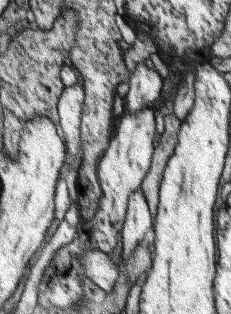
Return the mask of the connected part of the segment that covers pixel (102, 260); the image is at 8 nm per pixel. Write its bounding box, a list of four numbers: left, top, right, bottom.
[83,249,120,294]

